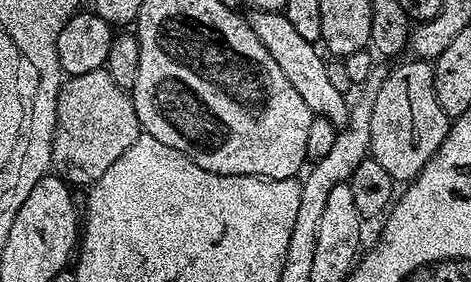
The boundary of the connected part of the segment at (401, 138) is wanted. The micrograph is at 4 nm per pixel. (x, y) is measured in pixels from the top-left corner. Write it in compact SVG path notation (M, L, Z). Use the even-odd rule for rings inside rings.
M408 57L387 75L373 94L369 154L396 183L408 183L416 178L426 161L441 147L451 127L450 117L434 93L432 68L429 60Z

